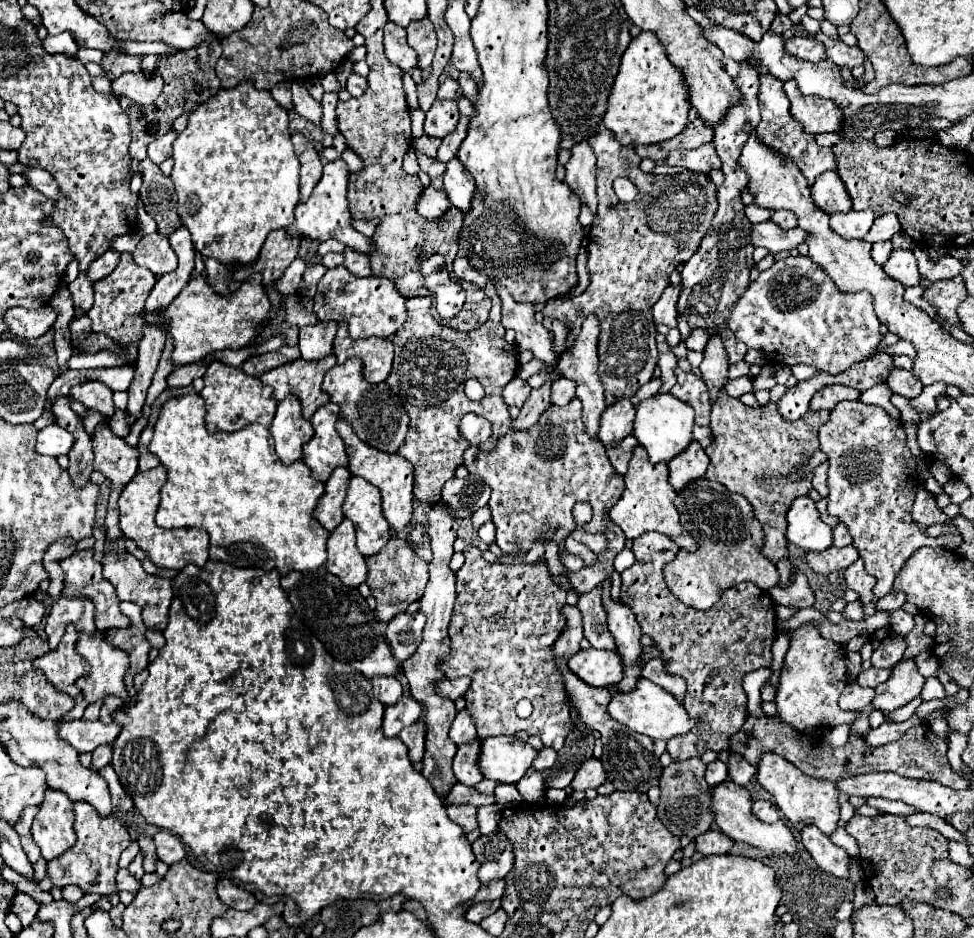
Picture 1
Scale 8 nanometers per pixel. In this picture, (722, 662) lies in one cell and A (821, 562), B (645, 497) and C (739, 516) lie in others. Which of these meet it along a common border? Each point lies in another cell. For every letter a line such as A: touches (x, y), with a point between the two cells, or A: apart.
A: apart
B: touches (663, 534)
C: touches (720, 594)

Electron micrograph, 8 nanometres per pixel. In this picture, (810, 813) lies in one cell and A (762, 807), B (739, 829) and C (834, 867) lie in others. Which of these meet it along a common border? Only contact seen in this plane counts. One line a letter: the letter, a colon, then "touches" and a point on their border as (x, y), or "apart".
A: touches (776, 807)
B: touches (787, 823)
C: touches (817, 828)

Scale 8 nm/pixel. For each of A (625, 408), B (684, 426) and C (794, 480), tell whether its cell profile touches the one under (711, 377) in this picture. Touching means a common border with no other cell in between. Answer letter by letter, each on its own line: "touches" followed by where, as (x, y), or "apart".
A: apart
B: apart
C: touches (717, 395)

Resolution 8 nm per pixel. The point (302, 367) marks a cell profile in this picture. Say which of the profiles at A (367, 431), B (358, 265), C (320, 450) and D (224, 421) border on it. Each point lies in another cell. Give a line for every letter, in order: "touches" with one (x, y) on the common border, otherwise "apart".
A: touches (322, 382)
B: apart
C: touches (318, 408)
D: touches (271, 386)

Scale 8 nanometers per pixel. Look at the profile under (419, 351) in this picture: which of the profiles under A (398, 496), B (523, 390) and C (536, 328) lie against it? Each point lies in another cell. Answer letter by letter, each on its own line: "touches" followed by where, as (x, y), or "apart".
A: touches (412, 469)
B: touches (502, 392)
C: touches (500, 309)

